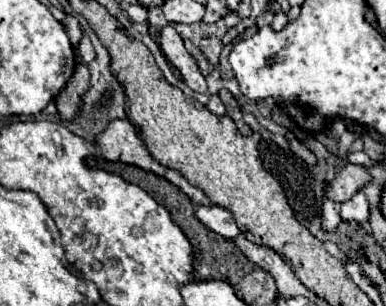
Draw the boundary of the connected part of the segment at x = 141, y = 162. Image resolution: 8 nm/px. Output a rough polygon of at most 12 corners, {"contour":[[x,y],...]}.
{"contour":[[127,119],[95,135],[109,161],[165,177],[195,203],[211,205],[181,173],[157,163]]}

